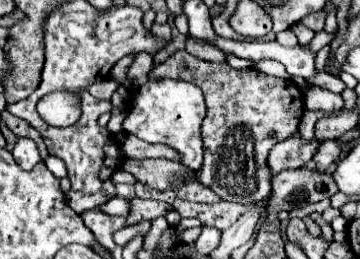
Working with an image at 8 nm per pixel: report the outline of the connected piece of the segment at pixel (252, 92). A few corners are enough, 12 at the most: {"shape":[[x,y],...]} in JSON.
{"shape":[[177,50],[149,78],[203,90],[201,184],[249,204],[299,132],[285,78]]}

